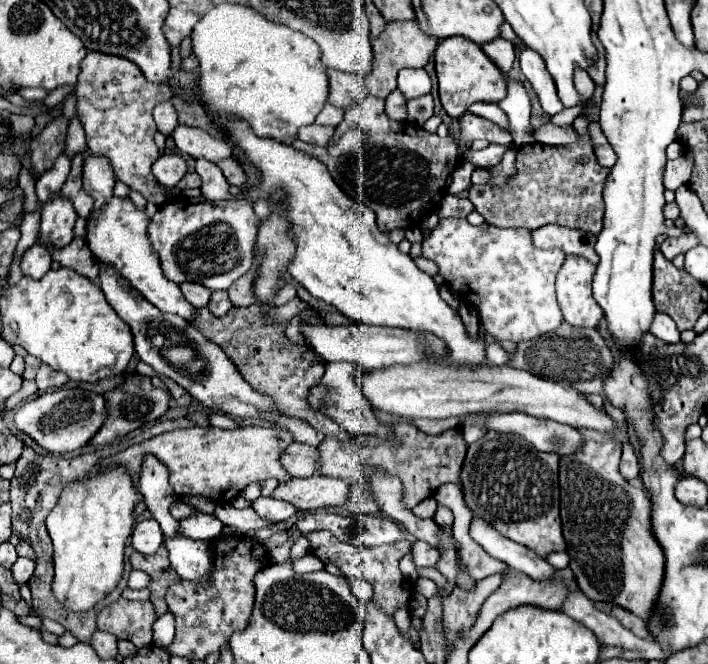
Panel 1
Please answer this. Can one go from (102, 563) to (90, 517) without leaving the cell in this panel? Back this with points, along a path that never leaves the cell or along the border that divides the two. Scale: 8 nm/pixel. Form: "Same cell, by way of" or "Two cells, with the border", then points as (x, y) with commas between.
Same cell, by way of (96, 541)

